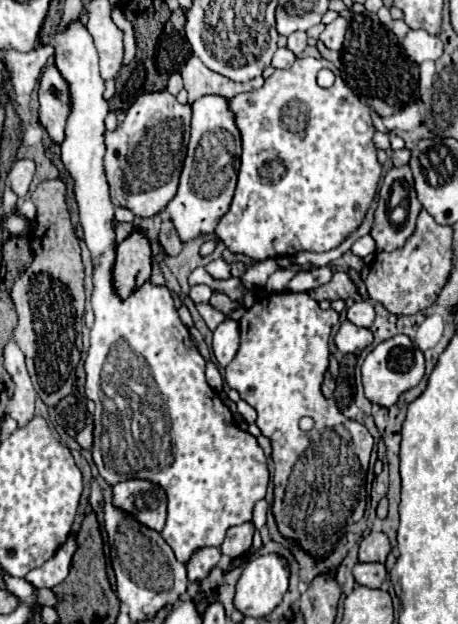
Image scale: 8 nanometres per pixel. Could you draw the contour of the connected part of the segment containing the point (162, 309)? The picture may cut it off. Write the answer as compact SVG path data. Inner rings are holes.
M71 20L65 28L59 28L57 34L55 34L55 42L53 42L53 48L55 48L55 66L59 68L61 76L67 80L67 86L69 86L69 92L71 92L71 112L67 116L67 126L65 126L65 140L61 144L61 160L67 168L67 172L71 174L73 182L75 182L75 200L77 200L77 206L79 206L79 222L81 222L81 228L83 228L83 240L91 252L91 262L93 262L93 294L91 294L91 306L93 306L93 312L95 312L95 324L91 328L91 336L89 336L89 352L87 352L87 360L85 360L85 372L87 372L87 386L85 386L85 394L87 398L91 398L97 408L93 412L93 422L95 422L95 428L93 428L93 462L99 470L99 474L103 476L103 480L109 484L109 486L115 486L123 480L133 480L133 478L139 478L139 480L149 480L153 484L159 484L165 494L167 494L167 524L165 528L161 530L161 536L163 540L173 548L177 560L181 564L187 564L187 560L201 548L207 548L207 546L221 546L223 538L225 538L225 532L231 528L231 526L237 526L237 524L243 524L243 522L251 522L251 512L253 512L253 506L257 500L265 498L265 492L267 492L267 484L269 484L269 470L267 470L267 458L261 450L261 446L257 444L257 440L241 430L235 420L233 420L233 414L231 410L223 404L223 400L219 396L215 396L213 388L207 384L205 380L205 360L201 358L199 350L195 348L195 344L191 342L191 336L189 336L189 330L187 326L179 320L179 314L177 314L177 308L173 304L173 296L171 292L165 288L165 286L157 286L153 284L151 280L147 280L143 286L139 286L127 300L121 300L121 296L117 294L115 290L115 284L113 284L113 264L115 264L115 226L117 226L117 220L115 220L115 206L111 204L111 198L109 198L109 184L107 184L107 178L105 178L105 172L103 172L103 156L105 156L105 144L103 144L103 134L105 134L105 118L109 114L109 106L103 98L103 90L105 90L105 82L103 78L99 76L99 58L97 58L97 50L93 46L93 40L91 40L91 34L89 30L85 28L85 24L81 20Z

